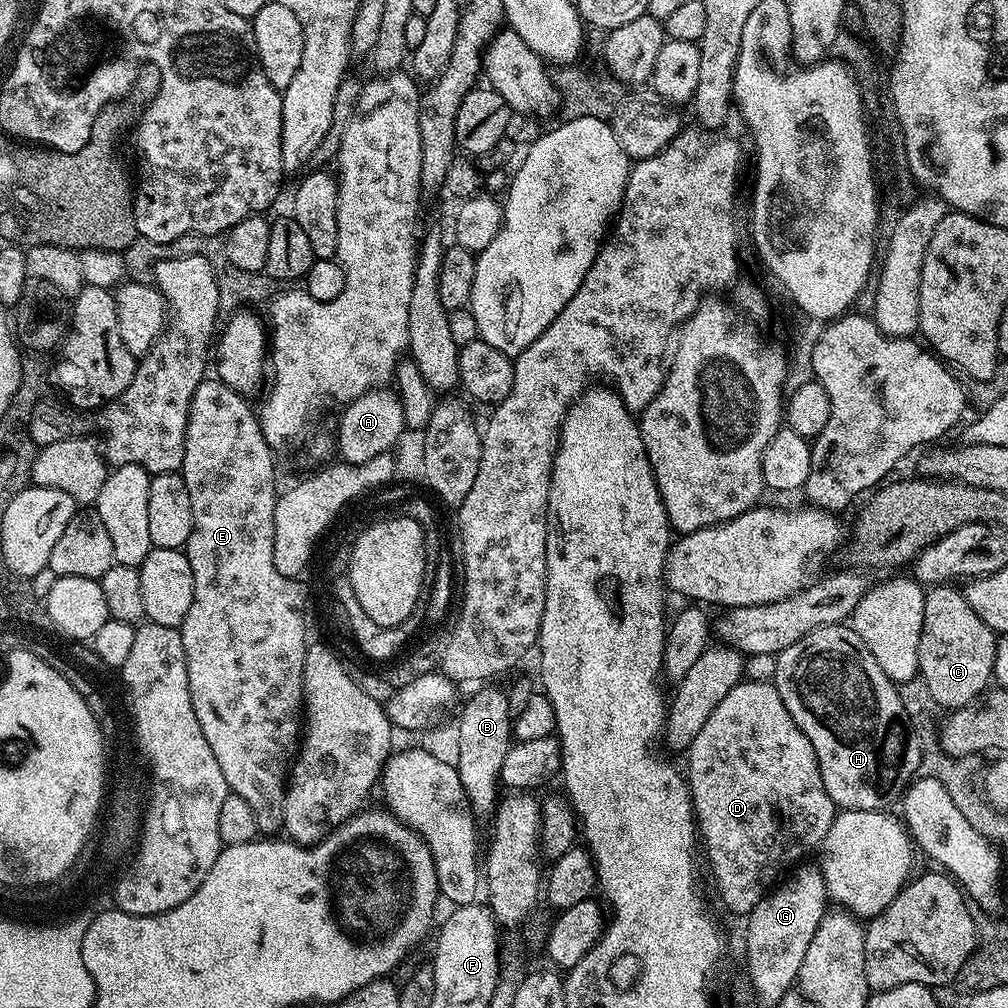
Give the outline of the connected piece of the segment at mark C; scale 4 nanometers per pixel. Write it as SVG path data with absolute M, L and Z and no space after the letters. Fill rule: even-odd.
M932 586L925 591L922 638L918 642L918 674L937 705L941 704L944 710L960 708L993 683L997 639L997 633L970 610L970 602L966 602L959 587Z

